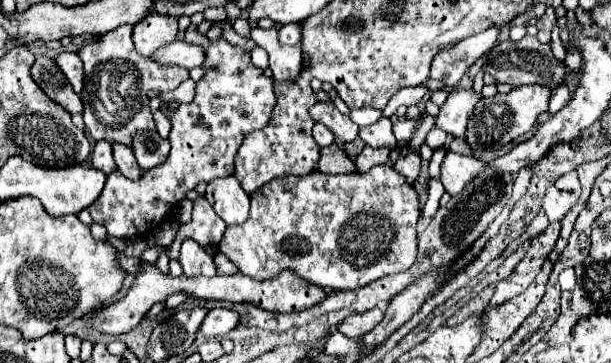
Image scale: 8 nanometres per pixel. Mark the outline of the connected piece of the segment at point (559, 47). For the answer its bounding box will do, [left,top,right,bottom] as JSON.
[552,23,565,61]

